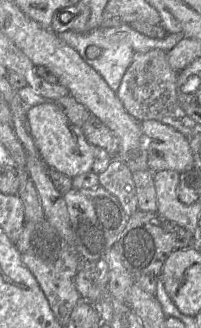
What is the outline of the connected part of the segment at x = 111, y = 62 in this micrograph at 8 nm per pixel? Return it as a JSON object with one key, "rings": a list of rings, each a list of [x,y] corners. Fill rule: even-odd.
{"rings":[[[127,24],[110,28],[98,27],[86,33],[69,30],[57,35],[66,44],[76,50],[81,58],[95,71],[97,71],[107,82],[109,87],[115,92],[117,92],[121,80],[126,70],[132,63],[136,53],[144,53],[152,49],[160,49],[168,52],[178,42],[185,38],[184,32],[168,33],[162,39],[150,38],[131,28],[130,25]],[[91,46],[95,46],[100,49],[100,55],[97,58],[90,59],[87,57],[87,49]]]}

